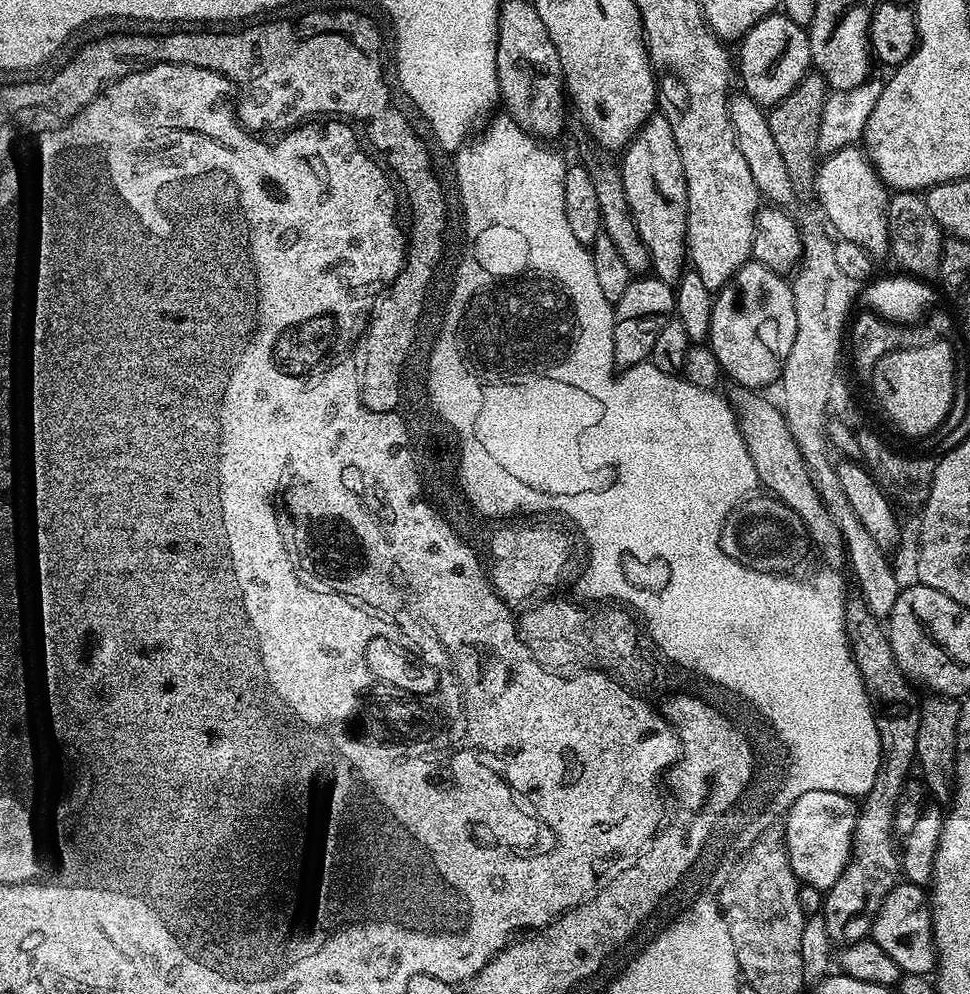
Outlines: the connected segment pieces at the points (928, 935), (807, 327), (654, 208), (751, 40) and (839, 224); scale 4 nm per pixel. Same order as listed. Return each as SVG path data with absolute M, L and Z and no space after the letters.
M901 882L886 894L870 939L886 952L900 967L901 973L928 976L936 971L936 943L932 933L932 905L930 896L921 885Z
M808 218L799 223L803 254L790 282L796 330L794 345L787 355L780 379L784 400L782 411L787 418L790 432L794 434L794 442L798 442L798 450L812 472L812 481L816 483L818 494L826 510L830 510L830 514L836 519L838 530L844 538L846 562L850 568L852 566L852 574L860 587L859 599L864 601L870 614L886 618L894 610L894 602L898 602L902 584L896 581L896 576L884 557L885 549L867 532L866 526L858 522L858 514L854 514L854 506L850 506L846 493L838 482L836 464L827 456L828 436L824 433L824 422L828 420L828 393L832 380L838 374L842 328L844 326L845 329L849 319L854 284L837 263L835 241L831 233L823 221L818 218L817 220Z
M662 114L649 117L623 149L618 163L626 202L652 259L653 275L675 286L686 271L680 263L688 260L688 179L668 119Z
M783 14L762 18L742 37L738 47L738 80L744 83L742 92L761 106L782 102L812 68L807 27Z
M860 146L838 148L827 153L828 156L819 161L816 169L815 203L820 203L824 211L823 219L830 225L831 231L841 240L849 240L862 246L873 258L887 257L890 252L890 233L888 230L888 202L889 189L880 175L876 166L868 158L867 151Z

